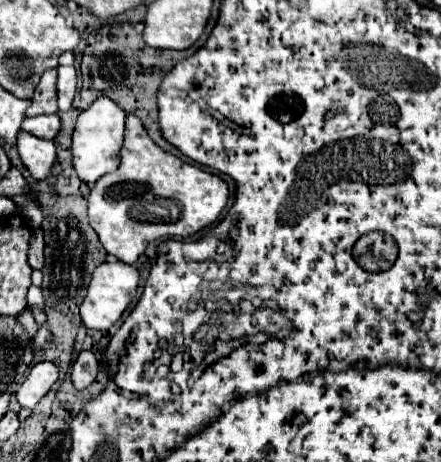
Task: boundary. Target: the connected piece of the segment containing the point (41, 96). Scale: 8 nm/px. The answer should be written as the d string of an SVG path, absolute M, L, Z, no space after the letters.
M45 70L41 82L35 88L31 98L31 106L27 108L27 116L41 116L41 114L55 114L57 112L57 90L55 90L57 74L55 70Z

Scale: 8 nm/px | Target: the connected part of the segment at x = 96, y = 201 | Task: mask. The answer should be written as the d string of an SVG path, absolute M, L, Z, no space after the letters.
M129 114L125 122L125 140L123 140L121 154L119 154L119 168L111 174L101 176L91 186L87 216L89 216L89 224L97 232L107 254L113 254L117 260L125 264L133 264L145 252L149 242L157 238L173 238L173 236L187 238L203 230L205 226L213 224L219 218L221 210L225 208L227 198L229 198L227 184L219 176L205 172L199 166L187 164L169 152L163 152L147 136L147 130L139 122L139 118Z

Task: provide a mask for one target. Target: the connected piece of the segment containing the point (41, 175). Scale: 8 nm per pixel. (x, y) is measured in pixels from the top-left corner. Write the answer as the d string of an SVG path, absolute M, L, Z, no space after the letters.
M19 132L17 134L17 152L23 162L23 166L29 170L29 174L41 182L49 176L49 170L57 158L57 150L53 140L41 140L35 138L29 132Z

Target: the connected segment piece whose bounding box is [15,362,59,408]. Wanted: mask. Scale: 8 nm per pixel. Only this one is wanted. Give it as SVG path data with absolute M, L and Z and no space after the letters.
M39 362L29 370L29 376L23 380L23 388L17 390L17 402L23 408L35 408L39 400L49 392L49 388L55 384L59 376L59 370L51 362Z

